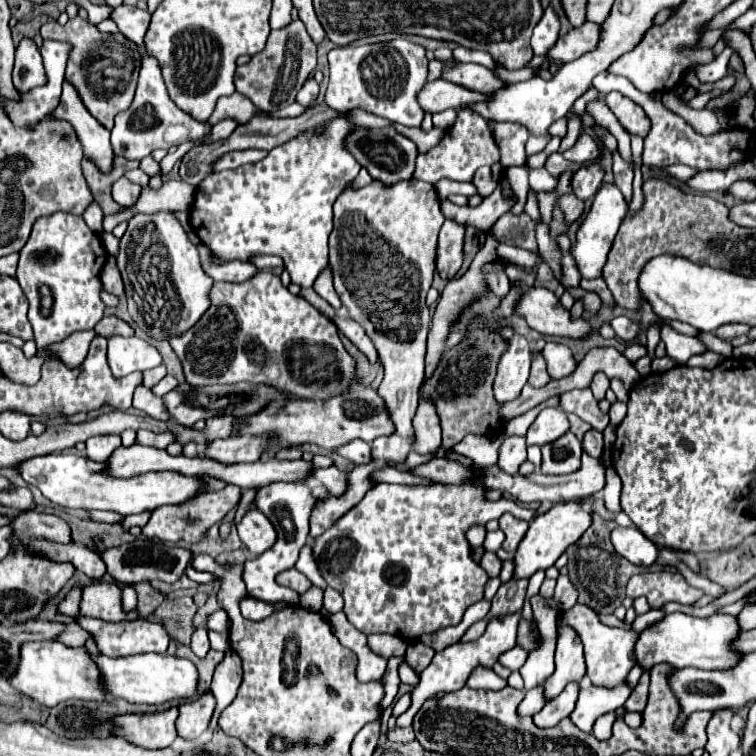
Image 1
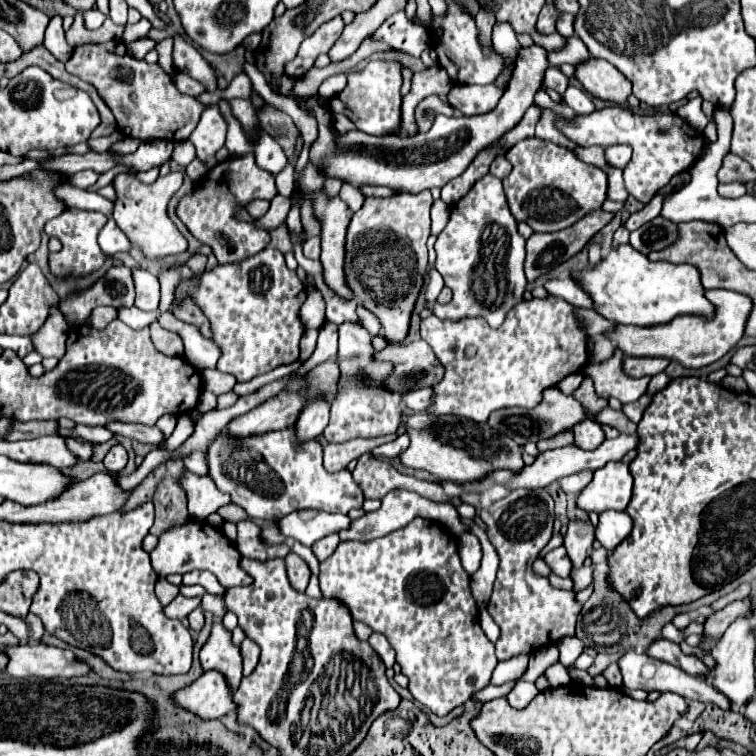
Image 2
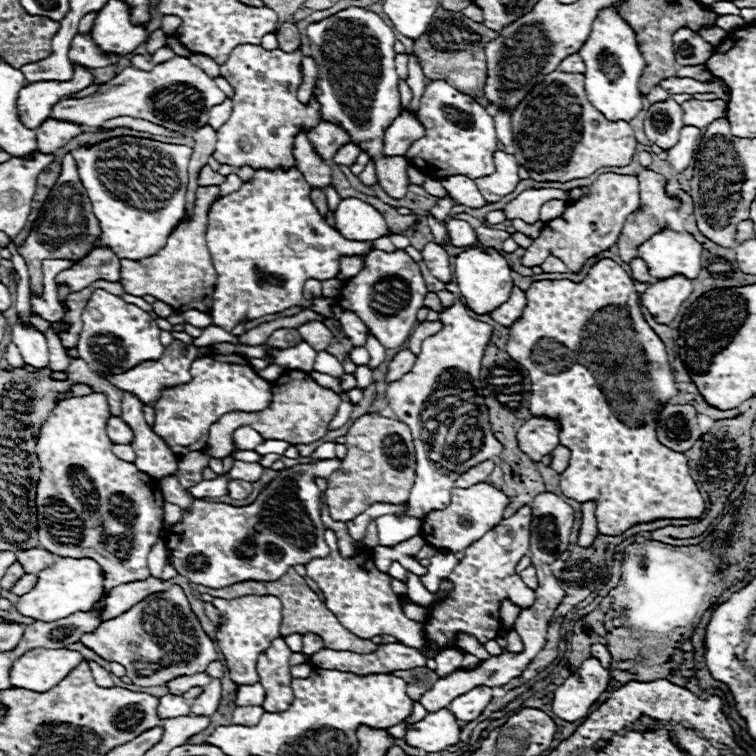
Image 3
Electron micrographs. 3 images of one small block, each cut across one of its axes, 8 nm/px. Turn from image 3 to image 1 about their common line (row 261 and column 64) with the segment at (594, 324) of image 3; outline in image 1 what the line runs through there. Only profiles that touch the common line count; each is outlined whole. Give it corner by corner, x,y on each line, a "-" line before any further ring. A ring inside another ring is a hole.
76,586
76,588
66,596
66,600
60,604
60,612
62,612
62,614
68,614
68,616
72,616
72,618
78,618
80,594
82,594
82,590
80,590
80,586

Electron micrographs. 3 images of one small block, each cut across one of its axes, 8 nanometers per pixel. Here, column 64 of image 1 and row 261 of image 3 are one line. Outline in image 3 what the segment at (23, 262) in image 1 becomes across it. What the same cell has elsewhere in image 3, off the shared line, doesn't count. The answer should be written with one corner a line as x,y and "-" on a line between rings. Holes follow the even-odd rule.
256,170
254,182
242,184
238,192
220,198
208,214
208,248
212,252
212,264
218,272
218,284
212,294
212,322
226,332
230,332
238,322
262,318
266,314
276,314
292,306
300,306
302,284
308,278
330,280
338,276
338,258
368,252
370,242
346,240
338,230
332,230
326,220
318,214
310,200
310,184
304,176
294,172
268,172

